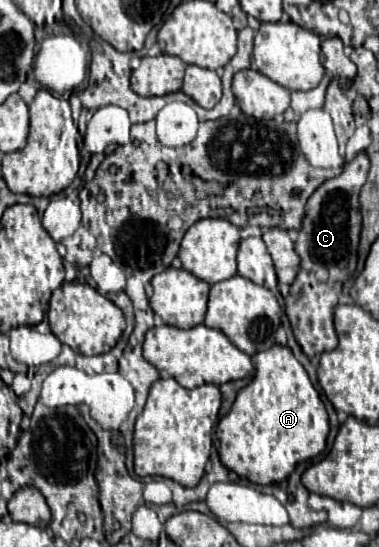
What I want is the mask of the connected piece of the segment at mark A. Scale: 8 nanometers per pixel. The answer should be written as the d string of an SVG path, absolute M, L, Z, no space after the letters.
M274 344L270 350L258 352L250 356L256 366L256 374L250 380L248 386L244 386L230 412L220 418L216 426L218 436L218 454L222 464L228 470L234 470L238 476L254 482L254 484L272 484L272 482L284 482L288 474L296 468L300 460L312 460L320 456L326 448L326 436L328 436L328 412L324 402L320 400L318 390L312 386L304 366L294 358L292 350L288 346Z

